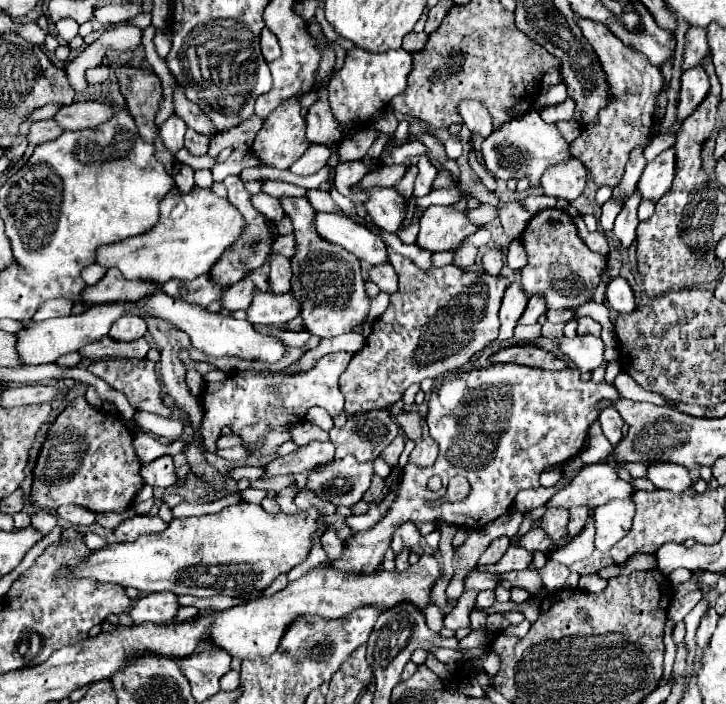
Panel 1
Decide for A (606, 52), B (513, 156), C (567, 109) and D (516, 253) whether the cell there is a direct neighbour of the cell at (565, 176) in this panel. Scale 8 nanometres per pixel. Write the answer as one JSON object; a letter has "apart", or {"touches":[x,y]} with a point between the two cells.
{"A":{"touches":[581,163]},"B":{"touches":[552,166]},"C":"apart","D":"apart"}

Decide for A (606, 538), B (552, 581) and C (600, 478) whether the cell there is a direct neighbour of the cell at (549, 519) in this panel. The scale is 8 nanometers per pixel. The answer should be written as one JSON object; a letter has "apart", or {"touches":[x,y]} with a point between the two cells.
{"A":"apart","B":"apart","C":{"touches":[556,508]}}

